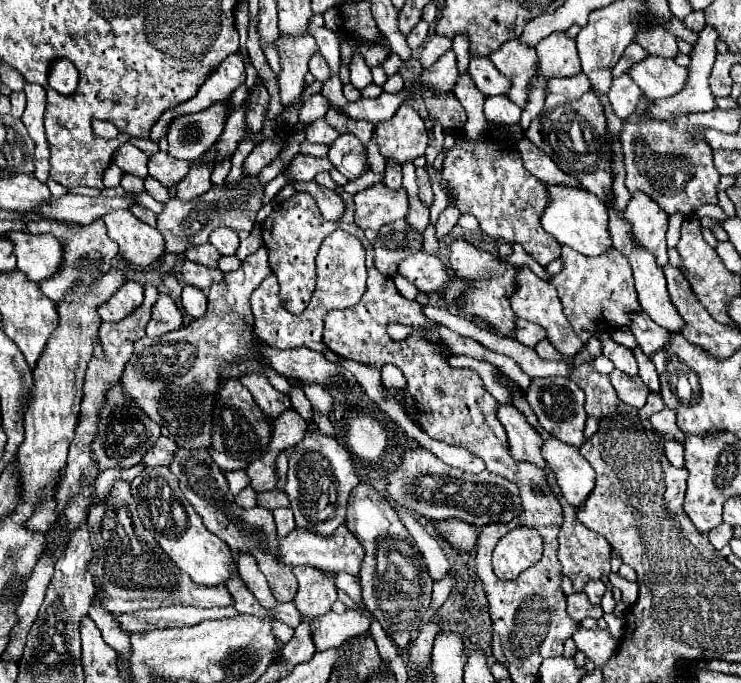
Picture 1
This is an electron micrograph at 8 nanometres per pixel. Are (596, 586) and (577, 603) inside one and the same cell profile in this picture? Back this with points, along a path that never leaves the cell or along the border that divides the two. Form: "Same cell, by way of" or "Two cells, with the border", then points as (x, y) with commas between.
Two cells, with the border (583, 592), (589, 598), (589, 601), (593, 605), (600, 605)

